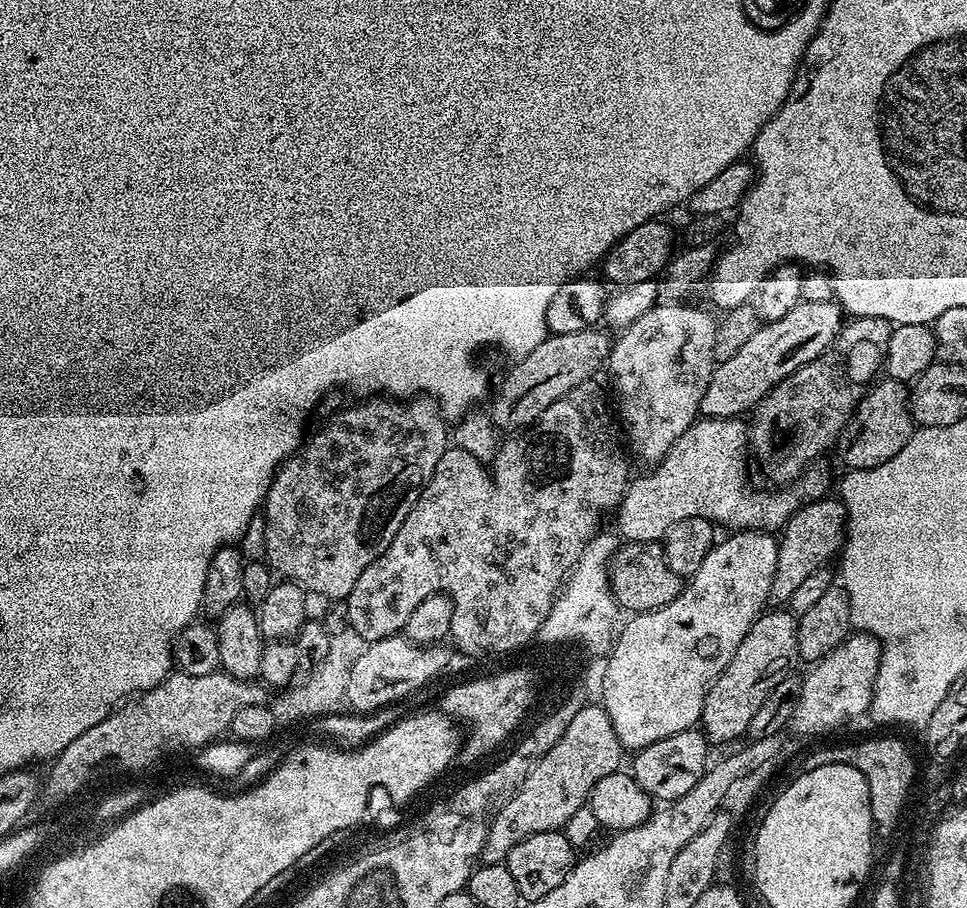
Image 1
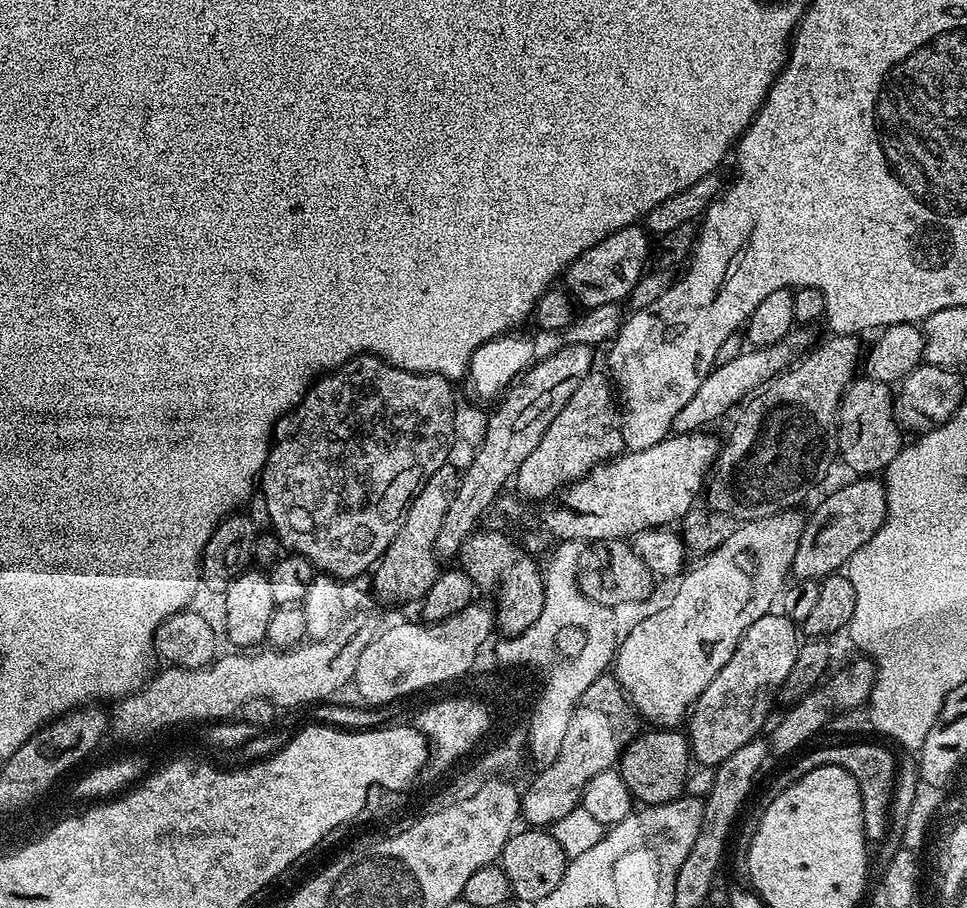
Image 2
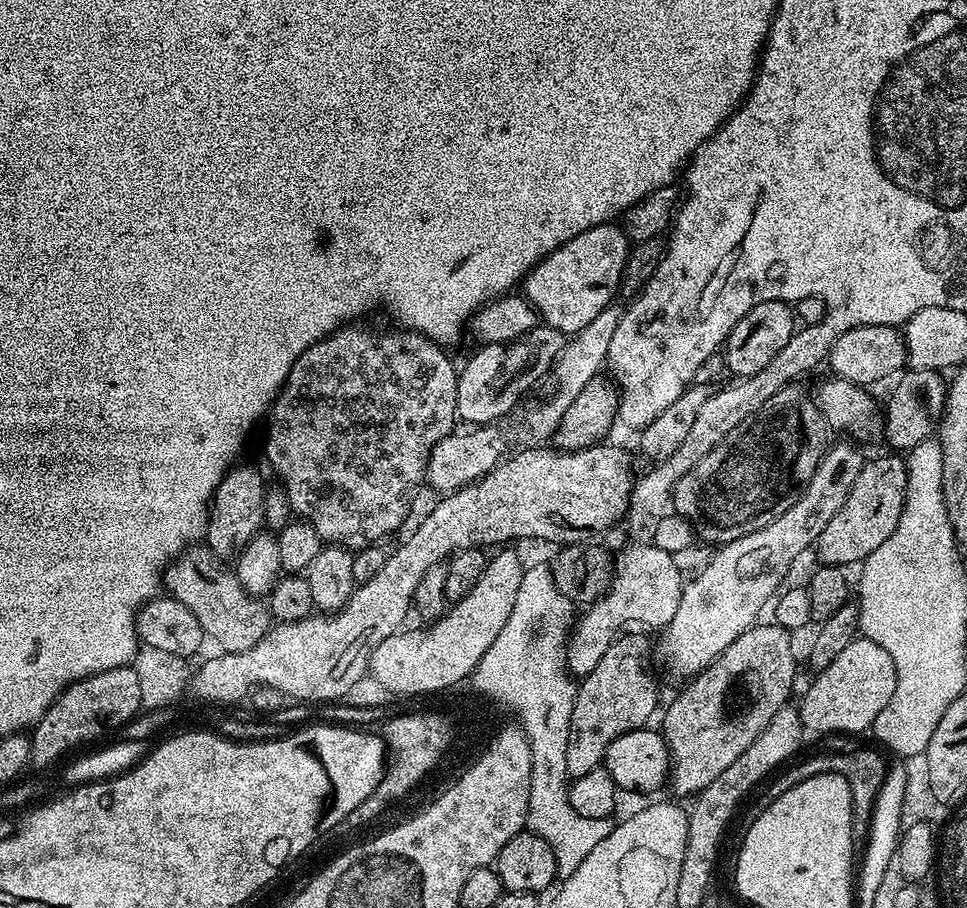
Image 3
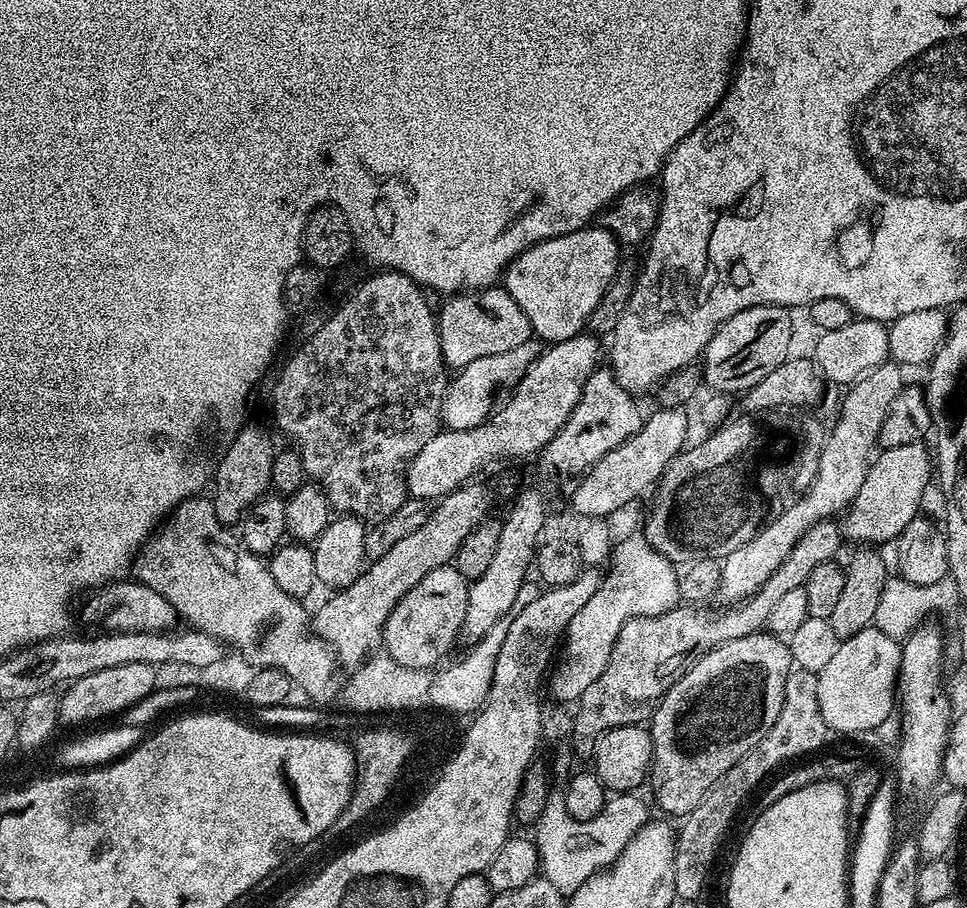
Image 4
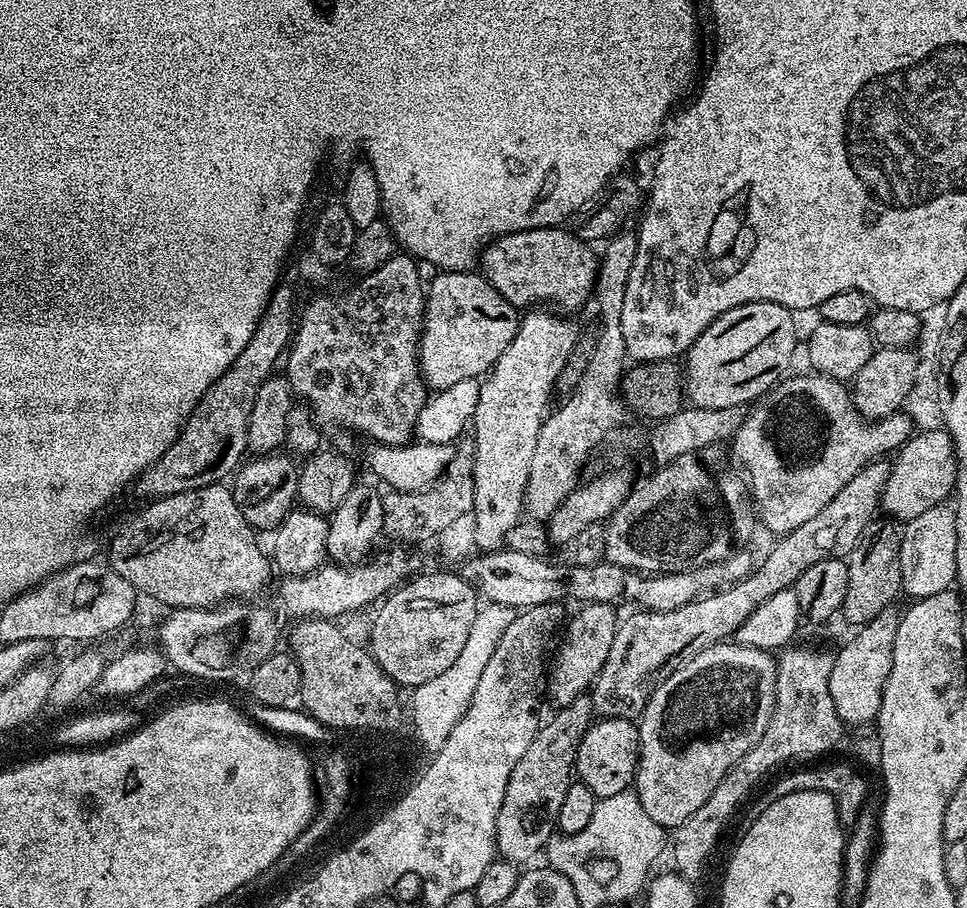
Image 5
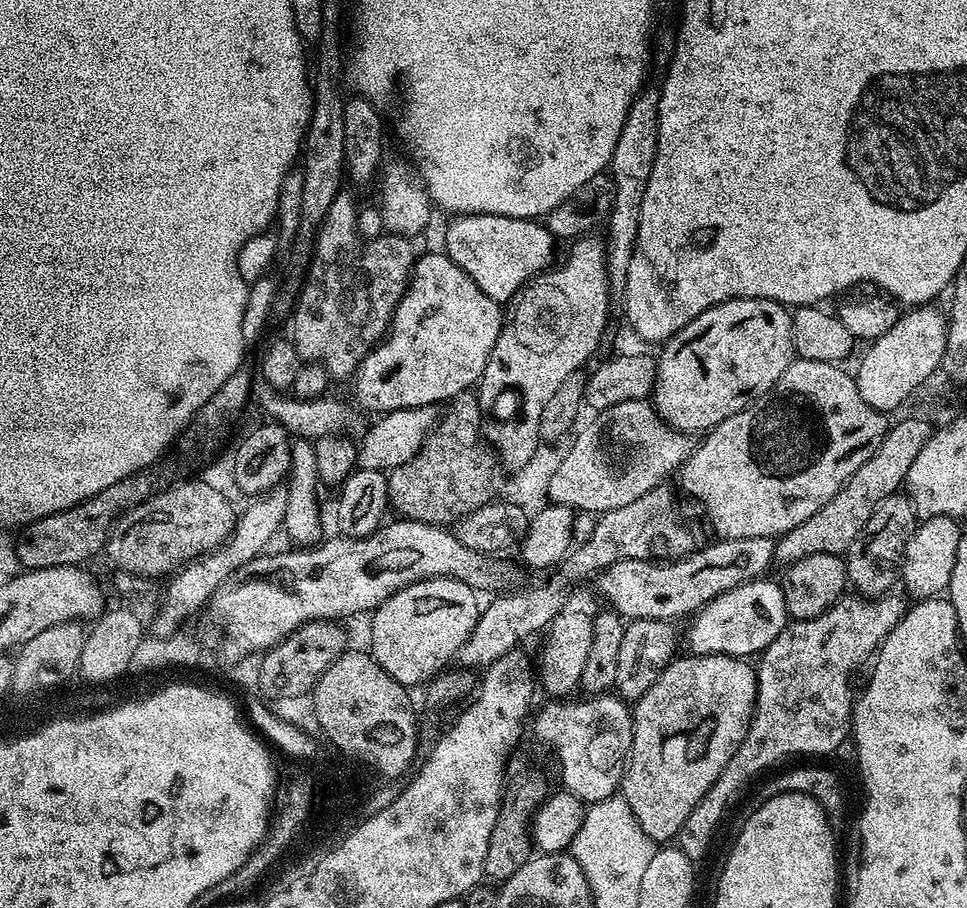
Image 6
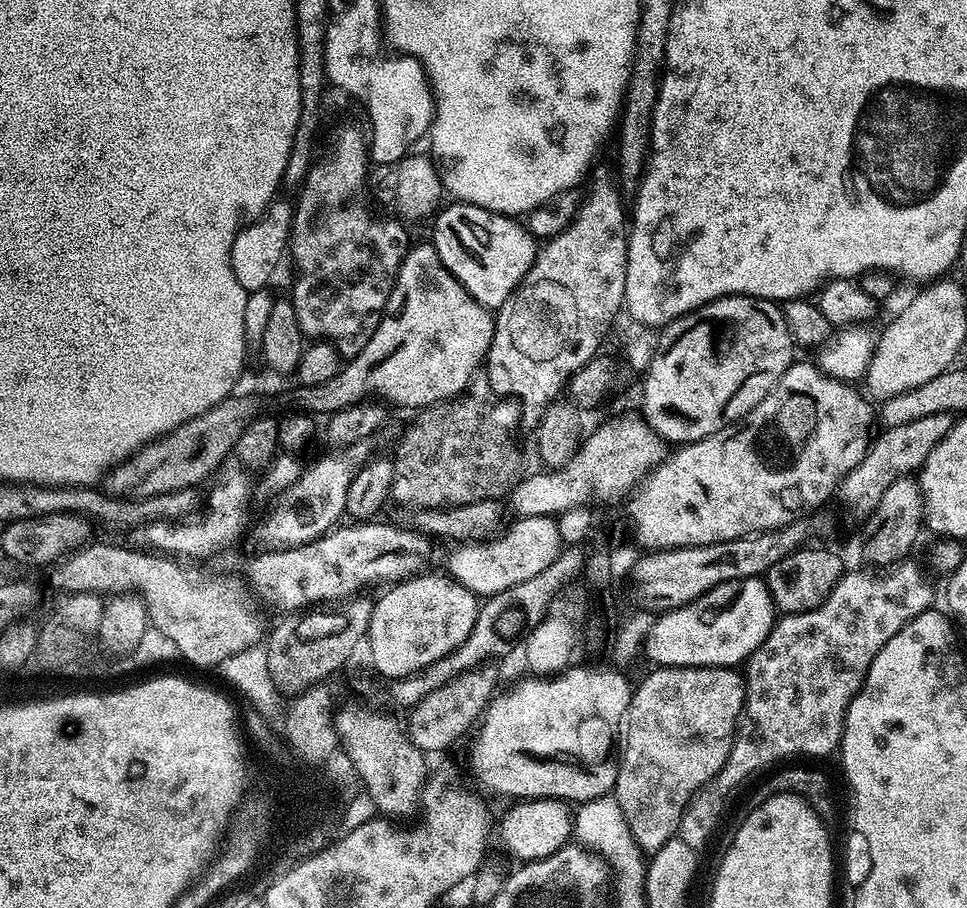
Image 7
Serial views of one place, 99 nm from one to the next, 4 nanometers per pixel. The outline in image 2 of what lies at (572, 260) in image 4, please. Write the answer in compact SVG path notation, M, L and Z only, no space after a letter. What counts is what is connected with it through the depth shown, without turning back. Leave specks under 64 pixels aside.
M634 223L602 238L594 246L590 246L590 250L582 253L567 270L566 288L573 301L579 307L581 304L581 309L584 310L602 306L603 303L620 304L627 301L649 264L649 233L639 223Z

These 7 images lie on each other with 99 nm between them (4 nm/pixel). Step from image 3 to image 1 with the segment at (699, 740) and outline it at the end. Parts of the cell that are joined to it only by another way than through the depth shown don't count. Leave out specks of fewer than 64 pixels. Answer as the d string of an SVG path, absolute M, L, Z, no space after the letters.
M768 610L758 617L754 626L750 626L746 638L742 638L742 646L734 650L734 658L730 658L726 670L722 670L706 694L700 724L713 745L728 744L740 735L743 737L770 690L793 671L792 663L798 660L796 621L797 617L791 611Z

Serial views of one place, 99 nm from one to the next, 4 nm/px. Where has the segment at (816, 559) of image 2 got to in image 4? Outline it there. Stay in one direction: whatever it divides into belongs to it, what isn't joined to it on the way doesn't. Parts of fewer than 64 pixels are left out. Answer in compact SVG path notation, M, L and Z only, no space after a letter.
M923 443L907 444L906 446L894 446L885 448L869 463L866 482L862 482L862 487L852 500L846 515L842 520L842 532L860 546L881 546L889 540L895 541L906 530L906 526L915 516L921 515L920 503L924 500L924 491L928 488L928 483L934 480L934 456L931 451L924 449Z

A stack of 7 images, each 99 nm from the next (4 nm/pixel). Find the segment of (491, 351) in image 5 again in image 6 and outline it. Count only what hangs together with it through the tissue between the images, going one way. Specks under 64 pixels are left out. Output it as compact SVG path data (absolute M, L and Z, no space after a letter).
M443 251L428 252L417 259L412 266L412 275L408 277L408 289L398 302L392 315L392 324L388 334L368 353L356 375L351 381L356 391L356 400L368 412L383 414L399 408L417 408L427 404L443 405L443 400L452 400L459 392L475 385L486 370L490 350L498 342L498 334L504 325L505 313L501 301L490 298Z

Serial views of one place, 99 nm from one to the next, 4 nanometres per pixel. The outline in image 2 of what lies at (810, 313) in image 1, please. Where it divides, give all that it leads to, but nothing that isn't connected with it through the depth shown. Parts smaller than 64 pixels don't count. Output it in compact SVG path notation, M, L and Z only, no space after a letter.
M793 330L789 332L787 340L781 340L780 343L772 344L769 348L753 347L751 350L740 352L738 358L734 358L734 362L717 364L706 378L706 382L702 382L702 386L698 386L694 398L690 398L690 402L686 402L686 407L672 423L672 432L698 432L707 429L712 426L708 424L714 423L719 416L730 411L736 403L739 405L741 402L747 401L757 389L785 371L797 359L801 350L809 347L808 336L804 332L807 331Z

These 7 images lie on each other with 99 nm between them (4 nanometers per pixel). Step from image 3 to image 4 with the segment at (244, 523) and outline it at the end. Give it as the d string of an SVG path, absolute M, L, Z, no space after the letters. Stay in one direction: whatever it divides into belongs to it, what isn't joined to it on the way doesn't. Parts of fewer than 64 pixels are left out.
M248 424L228 444L224 457L214 464L214 484L216 493L210 496L216 517L221 524L232 526L247 512L255 500L269 491L271 485L271 466L277 453L272 450L272 440L264 428L256 424Z

